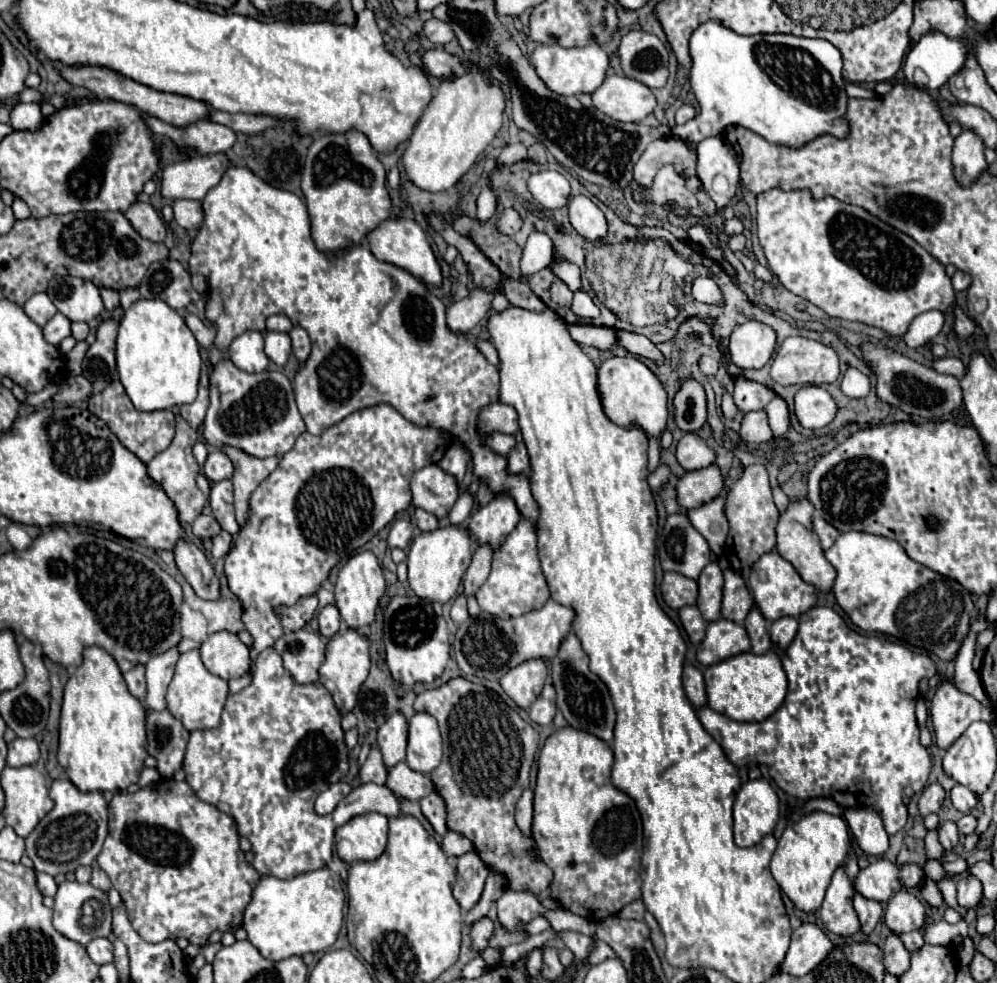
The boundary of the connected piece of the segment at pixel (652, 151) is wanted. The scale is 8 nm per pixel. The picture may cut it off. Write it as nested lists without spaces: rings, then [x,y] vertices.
[[[661,137],[651,141],[639,163],[635,165],[635,181],[643,187],[651,187],[657,171],[665,165],[673,165],[679,175],[695,175],[697,155],[685,141],[673,137]]]

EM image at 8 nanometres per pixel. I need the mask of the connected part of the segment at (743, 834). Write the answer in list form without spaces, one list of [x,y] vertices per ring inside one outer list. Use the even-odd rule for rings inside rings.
[[[755,779],[741,785],[733,805],[733,819],[735,819],[733,837],[739,847],[753,847],[767,833],[773,833],[775,823],[779,819],[779,797],[767,779]]]

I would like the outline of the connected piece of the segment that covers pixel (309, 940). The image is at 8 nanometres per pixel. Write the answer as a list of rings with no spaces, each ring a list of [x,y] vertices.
[[[323,867],[317,871],[309,871],[303,875],[297,875],[291,881],[277,879],[277,877],[261,877],[253,891],[253,901],[245,909],[242,927],[247,931],[247,939],[261,951],[261,955],[269,961],[281,961],[293,955],[305,955],[305,953],[319,953],[333,947],[337,941],[339,929],[343,925],[343,909],[346,905],[344,885],[339,875],[335,875],[331,869]]]

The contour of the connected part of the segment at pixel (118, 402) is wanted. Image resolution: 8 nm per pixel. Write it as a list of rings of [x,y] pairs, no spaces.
[[[113,379],[101,393],[93,393],[87,401],[87,409],[95,413],[99,419],[103,419],[109,425],[109,429],[119,437],[119,441],[131,453],[135,453],[143,463],[149,463],[157,453],[167,449],[175,433],[175,425],[173,425],[175,417],[171,411],[153,411],[153,413],[135,411],[119,379]]]

